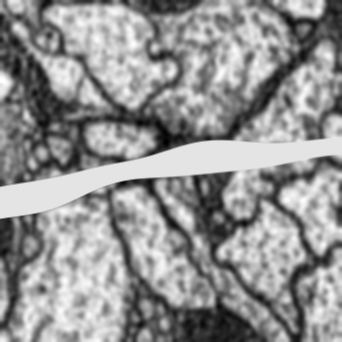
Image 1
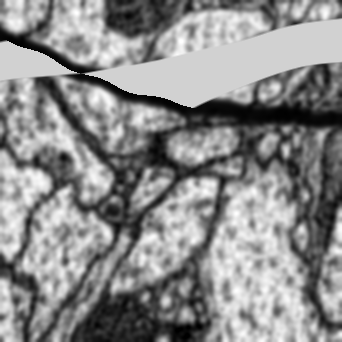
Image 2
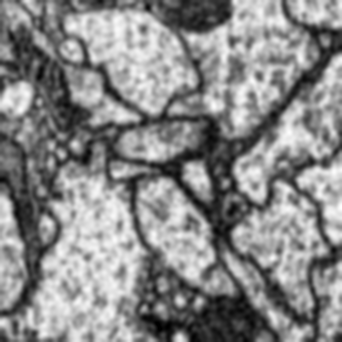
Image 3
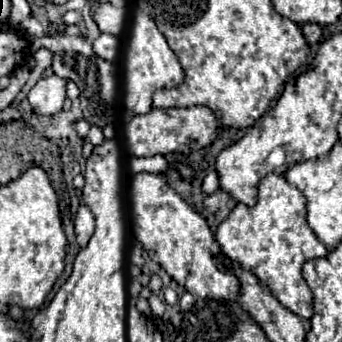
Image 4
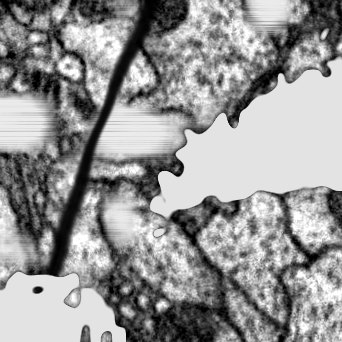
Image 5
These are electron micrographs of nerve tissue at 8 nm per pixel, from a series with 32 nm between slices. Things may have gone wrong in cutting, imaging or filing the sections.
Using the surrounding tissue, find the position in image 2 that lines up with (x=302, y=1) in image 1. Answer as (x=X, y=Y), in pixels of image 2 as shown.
(x=7, y=20)

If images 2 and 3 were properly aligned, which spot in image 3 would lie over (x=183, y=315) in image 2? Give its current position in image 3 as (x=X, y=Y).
(x=162, y=310)

